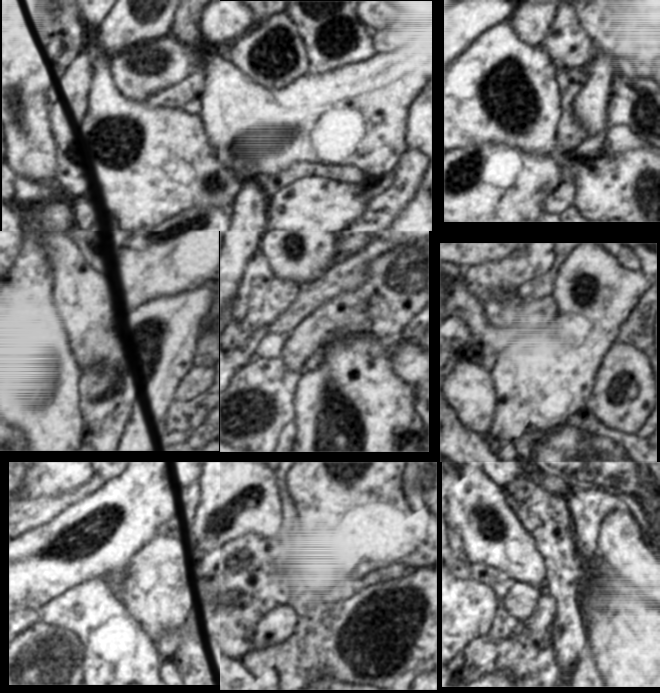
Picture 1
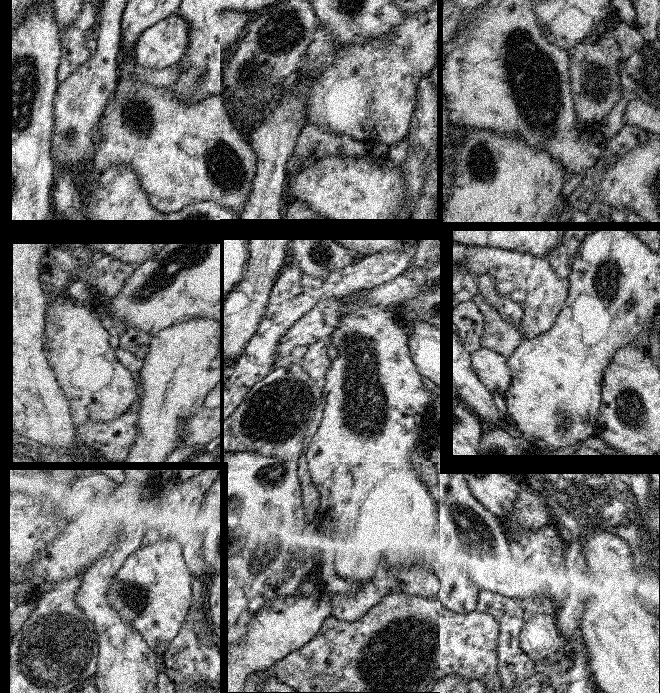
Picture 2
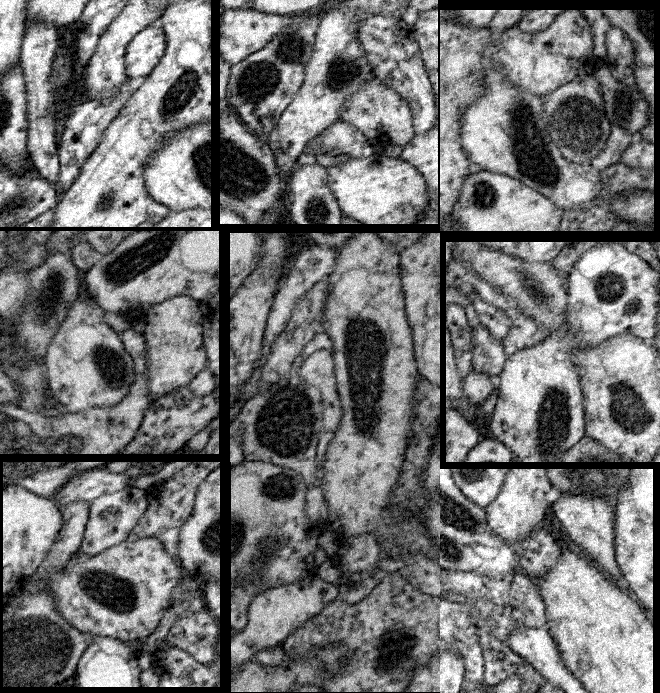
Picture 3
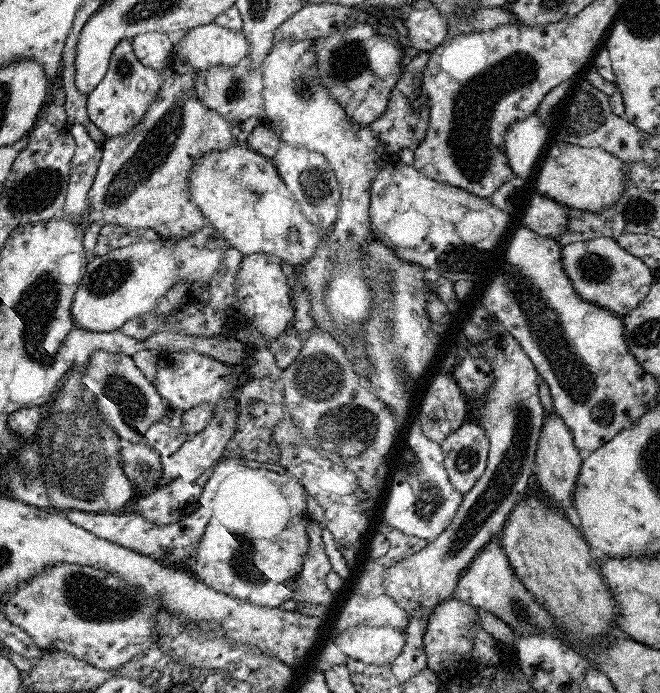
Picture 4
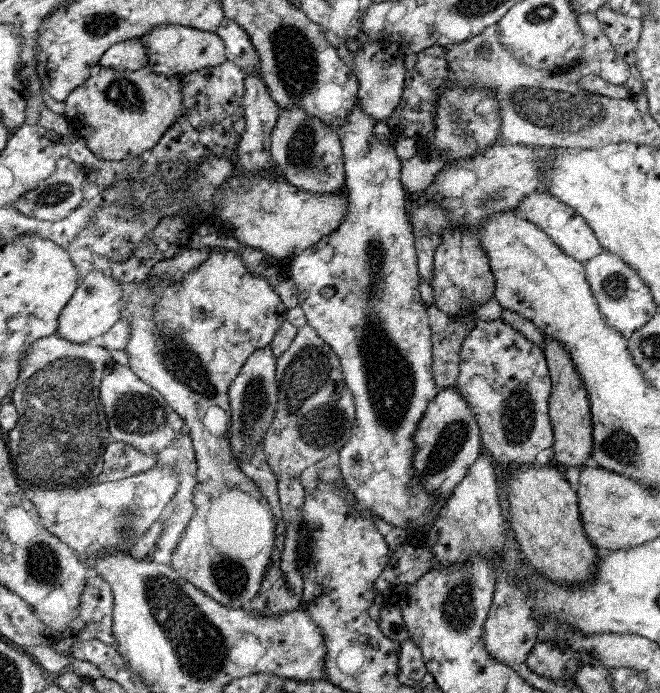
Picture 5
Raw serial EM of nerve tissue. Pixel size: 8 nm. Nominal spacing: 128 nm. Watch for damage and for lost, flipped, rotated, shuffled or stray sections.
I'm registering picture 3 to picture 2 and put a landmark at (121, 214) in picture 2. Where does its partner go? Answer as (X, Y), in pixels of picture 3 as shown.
(115, 210)

